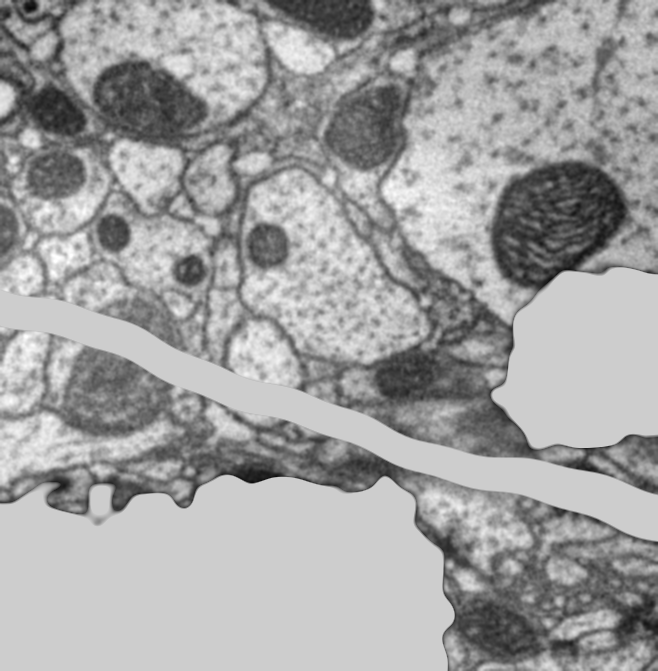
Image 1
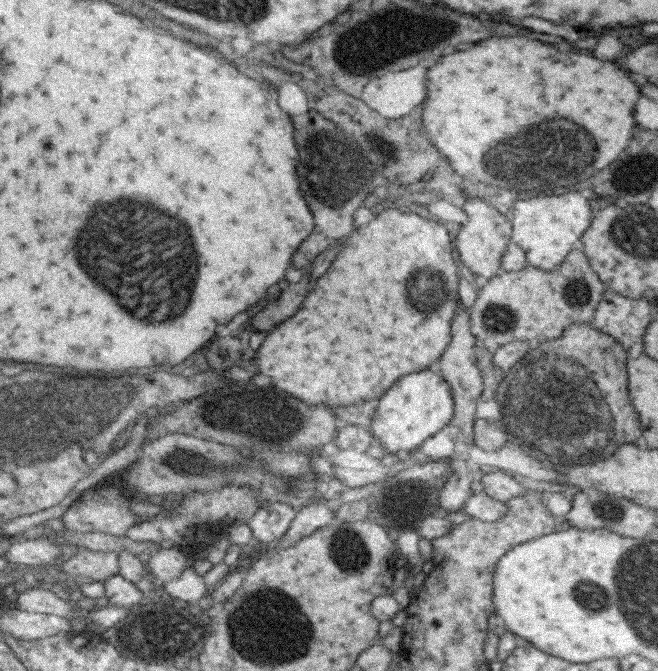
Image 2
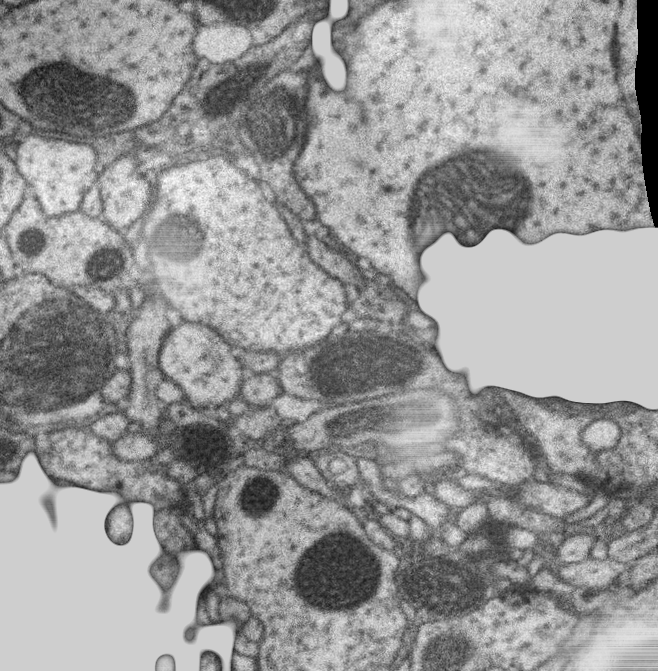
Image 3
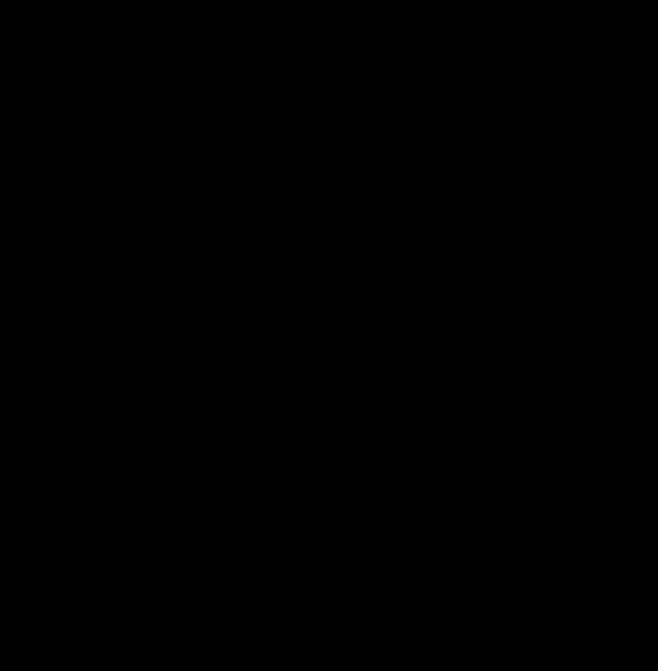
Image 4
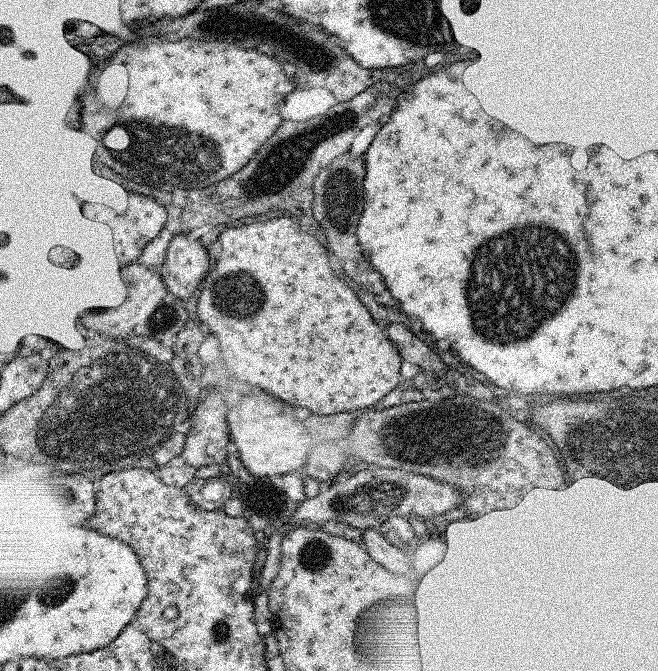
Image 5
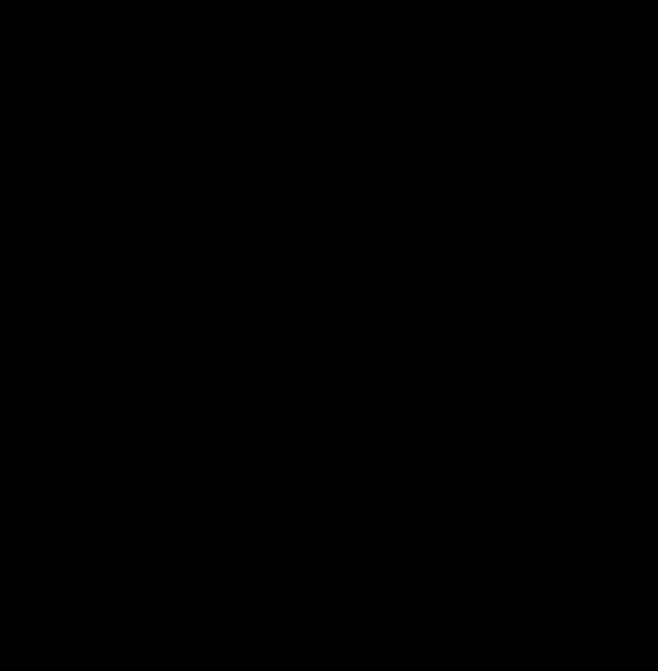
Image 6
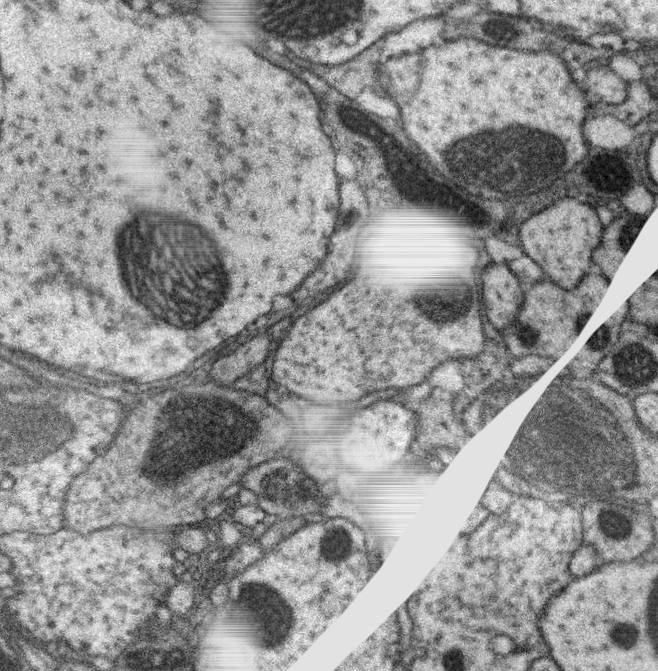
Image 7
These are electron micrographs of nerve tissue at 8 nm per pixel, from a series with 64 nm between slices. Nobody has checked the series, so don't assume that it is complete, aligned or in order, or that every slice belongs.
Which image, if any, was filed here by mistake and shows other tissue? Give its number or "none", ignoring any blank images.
none

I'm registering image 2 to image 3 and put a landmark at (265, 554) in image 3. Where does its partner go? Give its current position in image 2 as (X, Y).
(339, 607)

